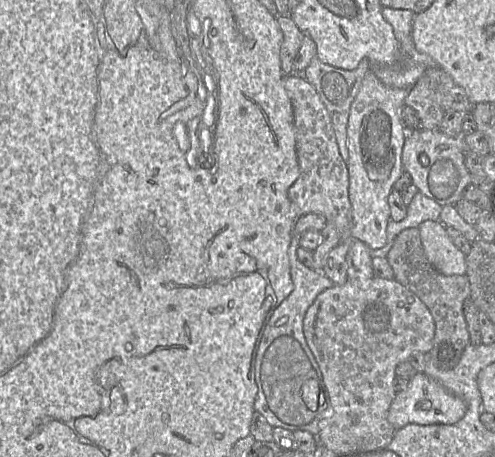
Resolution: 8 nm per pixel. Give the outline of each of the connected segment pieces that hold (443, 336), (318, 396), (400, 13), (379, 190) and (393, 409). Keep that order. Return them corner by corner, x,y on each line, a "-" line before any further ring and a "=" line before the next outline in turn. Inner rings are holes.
418,227
401,231
386,257
394,271
395,280
413,292
426,305
434,319
435,335
433,347
429,351
431,361
439,369
454,368
470,344
463,312
463,303
471,294
467,275
446,276
437,271
425,255
=
292,236
288,256
293,290
273,311
259,342
255,363
257,396
254,410
259,412
272,427
292,432
303,430
318,439
319,422
331,411
331,402
321,370
304,336
303,321
316,297
334,283
321,271
308,268
297,255
299,237
=
382,7
382,15
393,27
402,52
414,62
421,63
421,54
418,53
412,37
412,22
416,13
411,10
=
369,69
350,108
347,168
352,207
351,236
371,250
380,249
387,242
387,225
391,219
388,198
394,183
404,172
402,151
407,131
401,123
400,111
409,91
385,85
=
417,372
410,380
408,387
396,394
388,410
387,420
396,430
408,424
453,425
464,417
466,410
466,403
462,399
447,391
441,384
428,377
424,372

